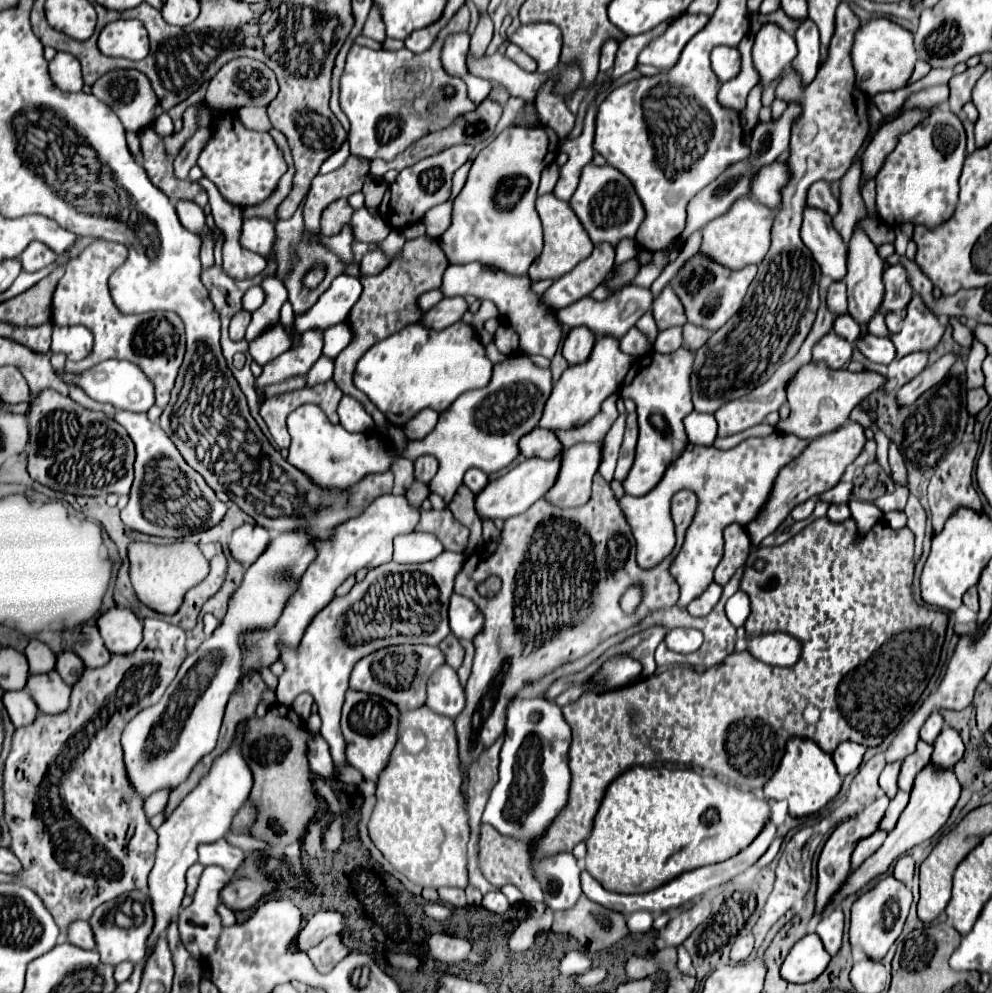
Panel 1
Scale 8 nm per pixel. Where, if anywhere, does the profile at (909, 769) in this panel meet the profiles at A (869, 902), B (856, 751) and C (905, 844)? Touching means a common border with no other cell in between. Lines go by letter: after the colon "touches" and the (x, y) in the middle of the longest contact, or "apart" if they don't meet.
A: apart
B: apart
C: touches (916, 774)

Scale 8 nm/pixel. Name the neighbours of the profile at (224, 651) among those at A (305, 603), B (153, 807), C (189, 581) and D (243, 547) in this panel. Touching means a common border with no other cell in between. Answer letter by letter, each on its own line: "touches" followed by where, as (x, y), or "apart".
A: touches (283, 609)
B: touches (157, 791)
C: apart
D: touches (260, 554)

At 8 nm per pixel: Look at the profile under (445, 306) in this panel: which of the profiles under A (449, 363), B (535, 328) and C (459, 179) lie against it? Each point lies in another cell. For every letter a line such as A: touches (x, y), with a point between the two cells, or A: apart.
A: touches (437, 329)
B: touches (454, 296)
C: apart

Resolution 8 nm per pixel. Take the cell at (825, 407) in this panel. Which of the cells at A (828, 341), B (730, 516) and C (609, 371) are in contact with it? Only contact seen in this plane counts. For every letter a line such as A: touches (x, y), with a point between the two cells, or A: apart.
A: touches (827, 364)
B: touches (792, 435)
C: apart

